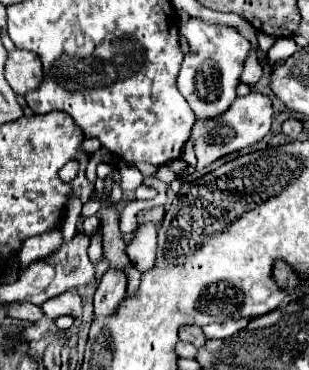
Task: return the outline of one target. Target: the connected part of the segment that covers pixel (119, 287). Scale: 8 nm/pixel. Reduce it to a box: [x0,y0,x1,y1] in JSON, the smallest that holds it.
[94,269,126,317]

